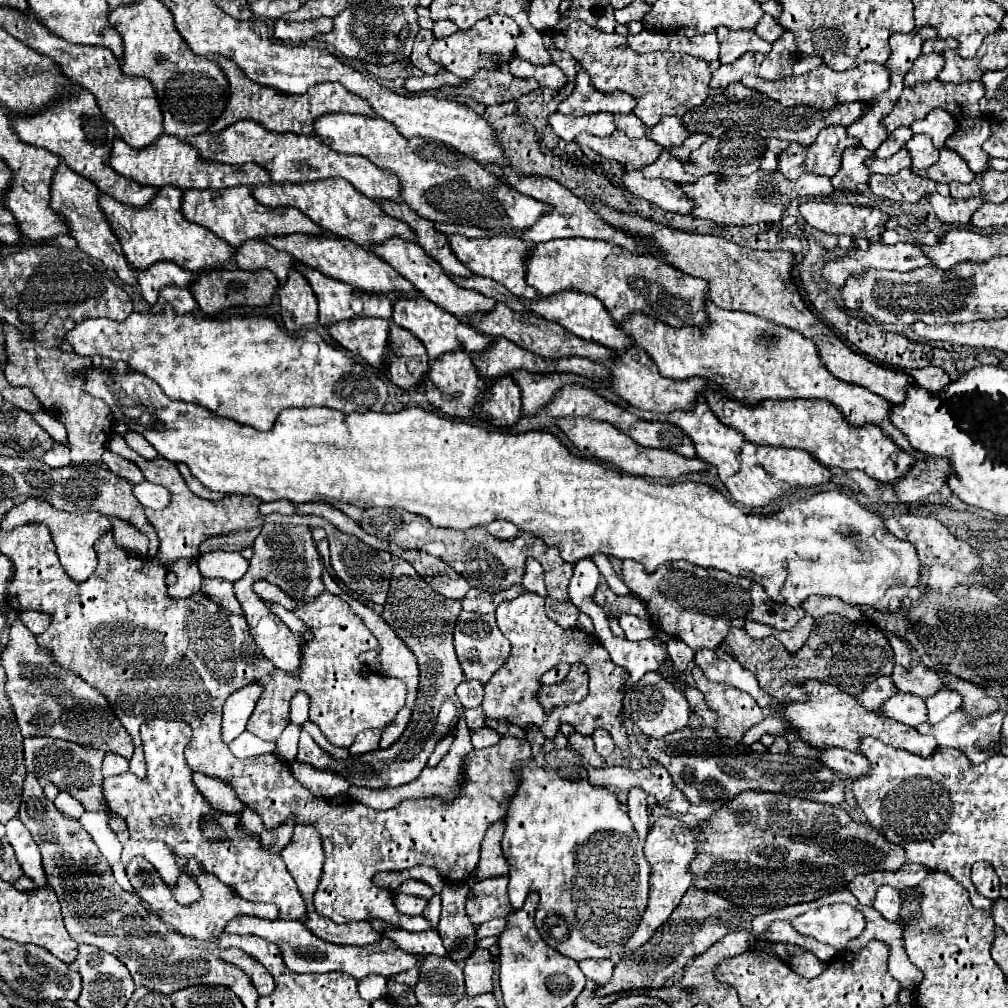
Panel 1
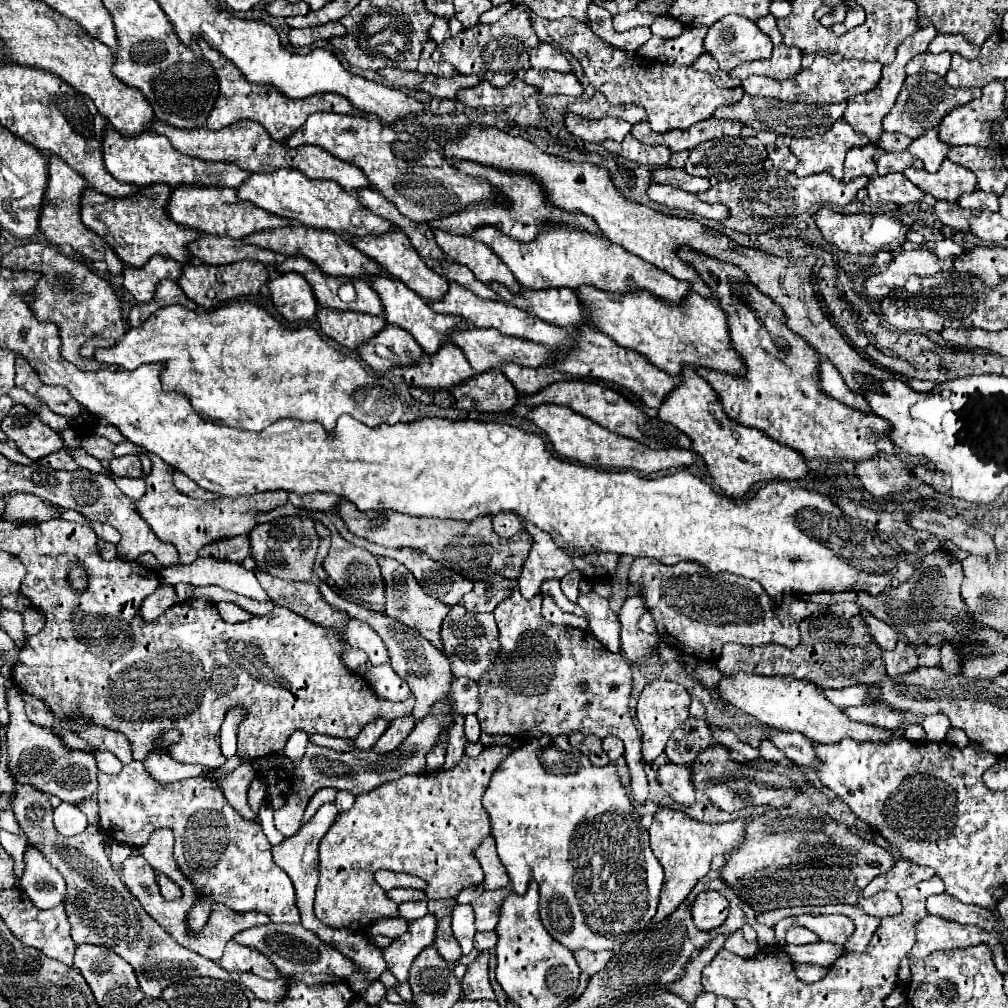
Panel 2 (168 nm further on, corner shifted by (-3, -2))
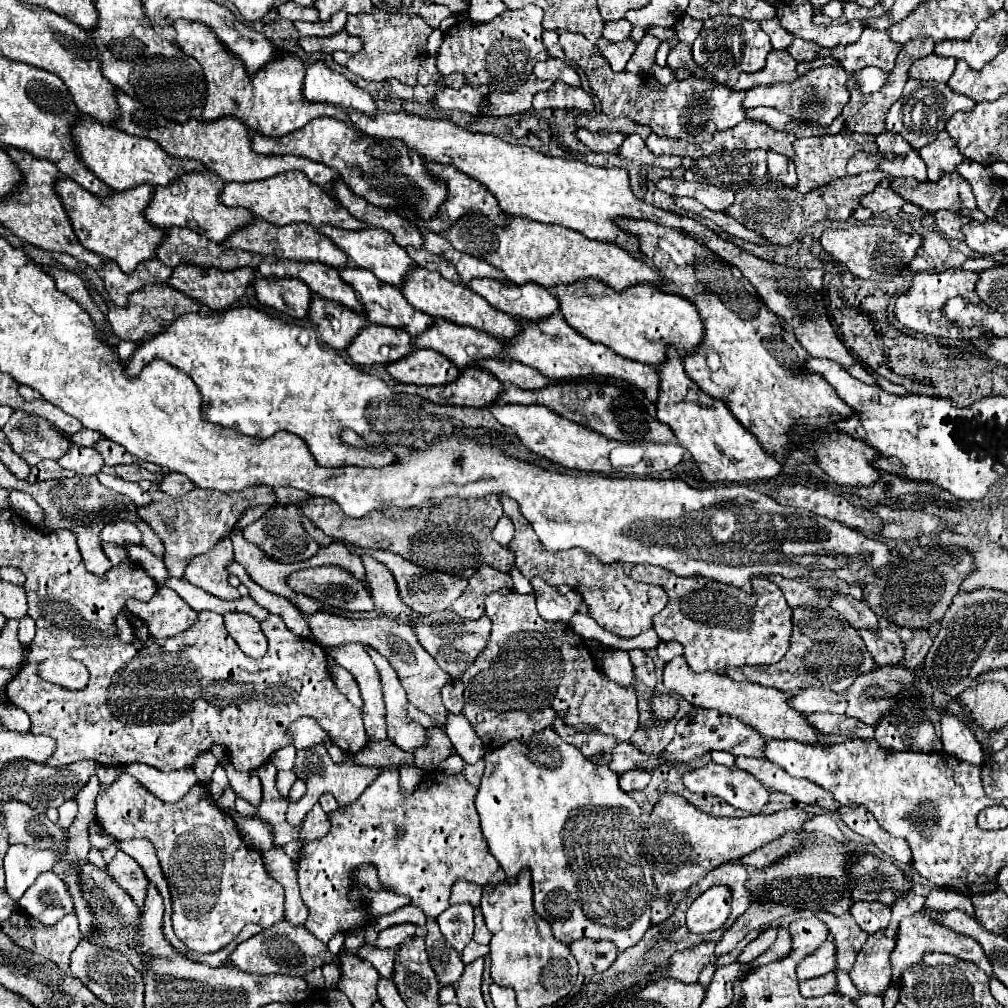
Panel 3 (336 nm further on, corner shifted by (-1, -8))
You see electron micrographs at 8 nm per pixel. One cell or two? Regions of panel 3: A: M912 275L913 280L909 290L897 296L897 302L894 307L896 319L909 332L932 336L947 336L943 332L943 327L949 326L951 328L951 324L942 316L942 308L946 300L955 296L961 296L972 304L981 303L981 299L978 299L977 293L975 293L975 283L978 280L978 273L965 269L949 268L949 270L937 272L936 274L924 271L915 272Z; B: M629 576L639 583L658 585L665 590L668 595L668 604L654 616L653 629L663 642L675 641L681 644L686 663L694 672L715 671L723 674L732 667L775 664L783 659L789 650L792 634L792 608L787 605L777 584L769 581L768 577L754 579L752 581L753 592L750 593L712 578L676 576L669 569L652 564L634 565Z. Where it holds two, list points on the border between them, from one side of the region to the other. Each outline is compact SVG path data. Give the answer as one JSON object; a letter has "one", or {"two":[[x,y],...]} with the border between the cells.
{"A":"one","B":"one"}

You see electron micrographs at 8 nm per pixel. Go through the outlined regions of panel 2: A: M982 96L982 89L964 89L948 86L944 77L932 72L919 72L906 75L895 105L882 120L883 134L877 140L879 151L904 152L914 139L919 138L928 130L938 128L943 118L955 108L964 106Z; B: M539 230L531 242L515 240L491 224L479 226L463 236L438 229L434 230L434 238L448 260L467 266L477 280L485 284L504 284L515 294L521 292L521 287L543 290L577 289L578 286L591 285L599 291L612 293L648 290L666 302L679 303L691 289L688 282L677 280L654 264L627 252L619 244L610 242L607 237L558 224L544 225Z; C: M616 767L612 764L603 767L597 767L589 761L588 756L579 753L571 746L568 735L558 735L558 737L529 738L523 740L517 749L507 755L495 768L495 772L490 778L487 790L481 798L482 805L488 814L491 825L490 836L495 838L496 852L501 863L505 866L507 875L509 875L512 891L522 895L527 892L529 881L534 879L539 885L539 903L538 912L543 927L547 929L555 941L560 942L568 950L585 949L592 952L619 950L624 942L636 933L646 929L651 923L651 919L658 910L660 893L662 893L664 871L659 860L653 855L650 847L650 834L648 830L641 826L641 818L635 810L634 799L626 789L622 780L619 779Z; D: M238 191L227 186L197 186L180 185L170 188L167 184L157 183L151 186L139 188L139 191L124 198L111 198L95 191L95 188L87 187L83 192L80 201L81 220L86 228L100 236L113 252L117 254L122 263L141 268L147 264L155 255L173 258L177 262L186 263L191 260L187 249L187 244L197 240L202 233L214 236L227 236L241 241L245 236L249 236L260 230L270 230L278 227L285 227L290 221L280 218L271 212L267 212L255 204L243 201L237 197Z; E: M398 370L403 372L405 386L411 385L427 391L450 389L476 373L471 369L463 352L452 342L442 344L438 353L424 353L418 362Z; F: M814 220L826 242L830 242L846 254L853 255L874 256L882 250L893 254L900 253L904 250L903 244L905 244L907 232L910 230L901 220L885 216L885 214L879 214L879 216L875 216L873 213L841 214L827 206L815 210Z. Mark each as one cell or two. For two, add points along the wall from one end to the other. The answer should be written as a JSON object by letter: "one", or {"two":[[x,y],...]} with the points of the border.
{"A":{"two":[[884,131],[904,133],[914,138]]},"B":{"two":[[465,236],[482,241],[500,259],[521,286]]},"C":"one","D":{"two":[[172,189],[166,202],[166,213],[176,223],[201,233]]},"E":"one","F":"one"}

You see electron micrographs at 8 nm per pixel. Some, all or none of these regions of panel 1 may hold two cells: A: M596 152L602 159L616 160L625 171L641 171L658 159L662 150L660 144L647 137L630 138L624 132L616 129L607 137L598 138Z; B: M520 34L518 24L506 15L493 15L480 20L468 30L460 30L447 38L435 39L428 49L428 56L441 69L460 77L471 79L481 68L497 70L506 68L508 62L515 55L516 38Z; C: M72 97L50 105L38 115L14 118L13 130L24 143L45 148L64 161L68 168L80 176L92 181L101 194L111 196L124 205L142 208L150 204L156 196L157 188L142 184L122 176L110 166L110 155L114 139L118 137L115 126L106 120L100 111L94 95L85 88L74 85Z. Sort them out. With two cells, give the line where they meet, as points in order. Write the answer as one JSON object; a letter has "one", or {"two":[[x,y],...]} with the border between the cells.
{"A":"one","B":"one","C":"one"}

